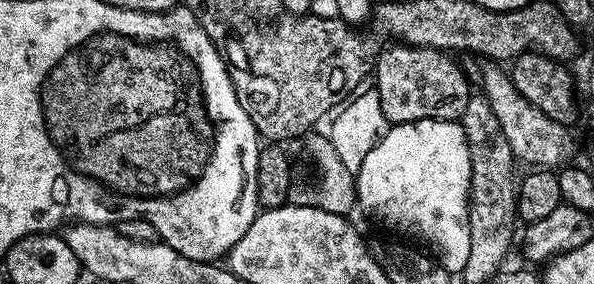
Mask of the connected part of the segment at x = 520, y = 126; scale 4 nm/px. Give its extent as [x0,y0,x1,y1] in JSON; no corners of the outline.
[482,59,575,171]

